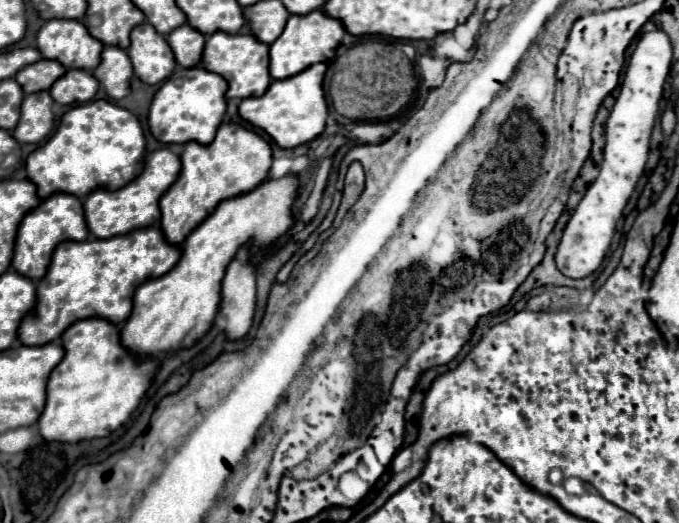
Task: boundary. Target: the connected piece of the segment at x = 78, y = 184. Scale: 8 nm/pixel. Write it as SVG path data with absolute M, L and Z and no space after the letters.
M91 101L69 109L47 143L35 149L27 161L27 177L37 185L37 195L47 199L53 193L85 197L93 189L121 189L141 173L145 137L137 117L109 101Z

